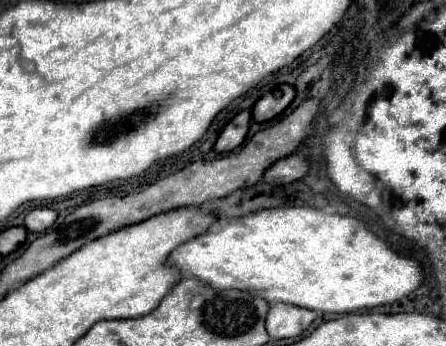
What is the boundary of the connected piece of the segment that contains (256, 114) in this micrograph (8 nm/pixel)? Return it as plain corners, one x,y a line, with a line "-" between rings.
278,85
274,91
266,93
252,109
254,121
270,121
280,115
294,99
296,91
292,85

